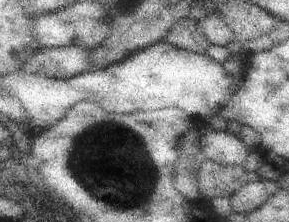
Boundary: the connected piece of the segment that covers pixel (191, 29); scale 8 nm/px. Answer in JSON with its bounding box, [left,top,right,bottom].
[164,16,212,55]

